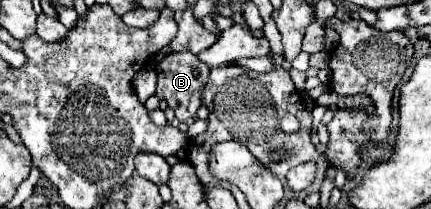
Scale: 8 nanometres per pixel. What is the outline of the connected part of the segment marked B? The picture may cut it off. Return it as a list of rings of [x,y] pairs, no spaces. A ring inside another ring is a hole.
[[[172,52],[170,62],[158,66],[156,96],[164,100],[180,122],[188,122],[202,106],[202,90],[206,86],[210,68],[204,66],[196,54]]]

